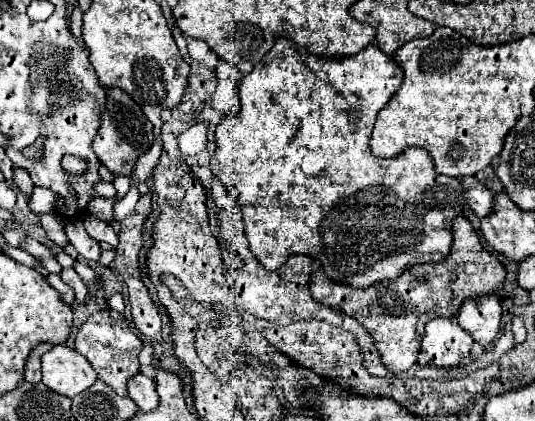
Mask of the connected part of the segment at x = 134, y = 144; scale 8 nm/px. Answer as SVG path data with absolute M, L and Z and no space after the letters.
M108 88L106 92L108 92L108 102L106 102L106 112L102 114L98 136L94 138L94 152L100 158L100 162L114 174L132 176L138 156L148 152L148 148L154 142L154 132L152 132L154 126L144 116L142 108L130 96L126 96L126 92L122 92L120 88Z

